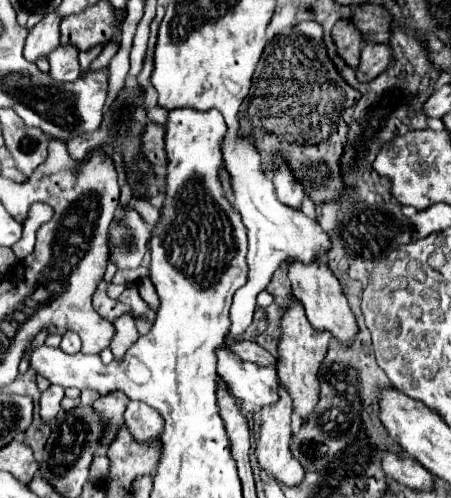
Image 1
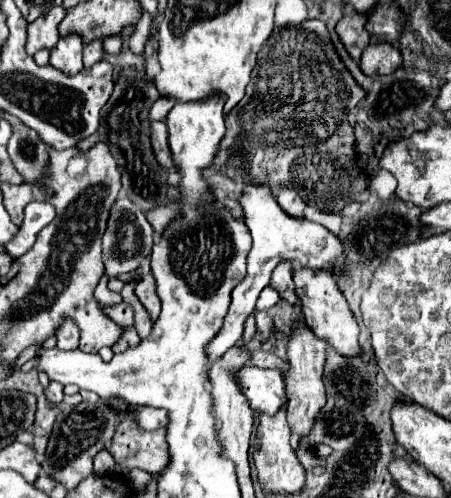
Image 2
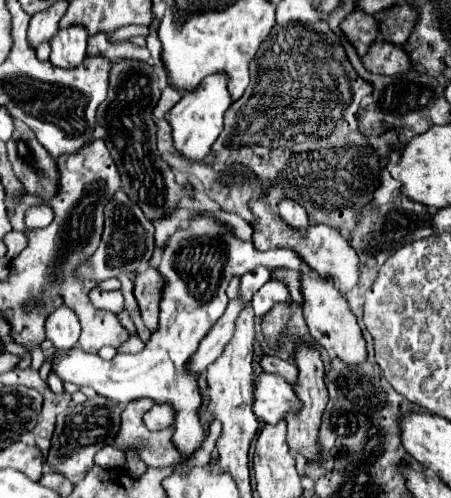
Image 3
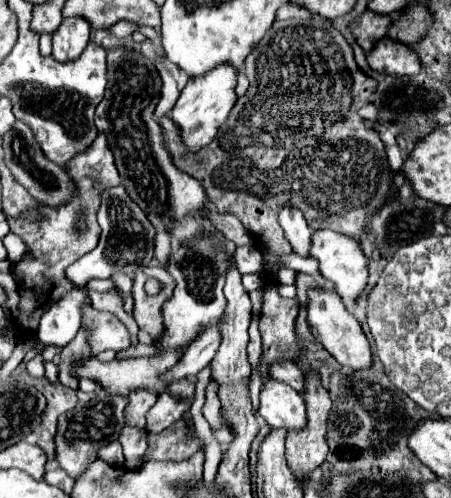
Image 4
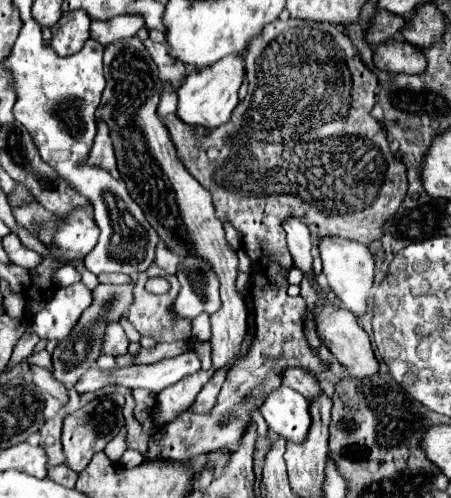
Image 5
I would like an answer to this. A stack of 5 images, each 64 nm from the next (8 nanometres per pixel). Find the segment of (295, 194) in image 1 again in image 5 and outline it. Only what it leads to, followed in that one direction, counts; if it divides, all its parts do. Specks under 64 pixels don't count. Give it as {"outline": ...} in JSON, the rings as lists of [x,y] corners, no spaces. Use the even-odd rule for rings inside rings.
{"outline":[[[288,218],[288,220],[284,220],[284,230],[286,230],[288,250],[292,254],[294,266],[300,268],[308,276],[316,294],[324,294],[324,288],[316,282],[316,274],[312,270],[312,236],[310,236],[308,228],[300,220]]]}

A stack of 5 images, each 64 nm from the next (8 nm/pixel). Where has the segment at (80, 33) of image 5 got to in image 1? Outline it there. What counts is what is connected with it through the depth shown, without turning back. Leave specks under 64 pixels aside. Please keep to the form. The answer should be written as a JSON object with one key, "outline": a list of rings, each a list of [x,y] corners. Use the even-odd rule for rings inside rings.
{"outline":[[[62,46],[60,50],[50,52],[48,62],[50,62],[50,74],[60,82],[72,82],[82,74],[76,46]]]}

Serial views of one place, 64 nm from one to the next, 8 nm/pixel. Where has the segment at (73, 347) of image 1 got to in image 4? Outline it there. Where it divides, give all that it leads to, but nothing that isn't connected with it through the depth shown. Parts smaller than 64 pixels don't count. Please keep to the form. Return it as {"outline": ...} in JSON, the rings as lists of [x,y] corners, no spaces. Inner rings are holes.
{"outline":[[[74,286],[68,290],[60,300],[52,302],[50,308],[40,318],[36,336],[42,344],[56,344],[64,346],[76,336],[80,324],[82,324],[82,310],[84,306],[90,306],[90,296],[84,288]]]}

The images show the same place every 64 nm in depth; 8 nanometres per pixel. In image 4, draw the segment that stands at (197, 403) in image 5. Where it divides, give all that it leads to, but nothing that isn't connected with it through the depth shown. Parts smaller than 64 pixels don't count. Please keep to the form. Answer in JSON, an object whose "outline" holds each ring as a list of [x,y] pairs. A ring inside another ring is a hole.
{"outline":[[[210,378],[208,386],[206,386],[206,400],[204,400],[204,408],[202,408],[204,418],[210,422],[210,426],[220,426],[220,398],[218,398],[218,382],[214,378]]]}

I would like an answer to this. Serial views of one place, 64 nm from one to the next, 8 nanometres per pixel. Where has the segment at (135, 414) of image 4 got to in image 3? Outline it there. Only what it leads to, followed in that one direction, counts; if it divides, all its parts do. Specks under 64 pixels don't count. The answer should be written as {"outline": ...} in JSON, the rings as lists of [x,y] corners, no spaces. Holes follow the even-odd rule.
{"outline":[[[148,398],[132,400],[122,412],[122,426],[116,436],[116,446],[122,450],[138,448],[140,458],[154,468],[174,466],[182,460],[180,450],[172,442],[172,428],[150,432],[144,428],[142,416],[154,405]]]}

